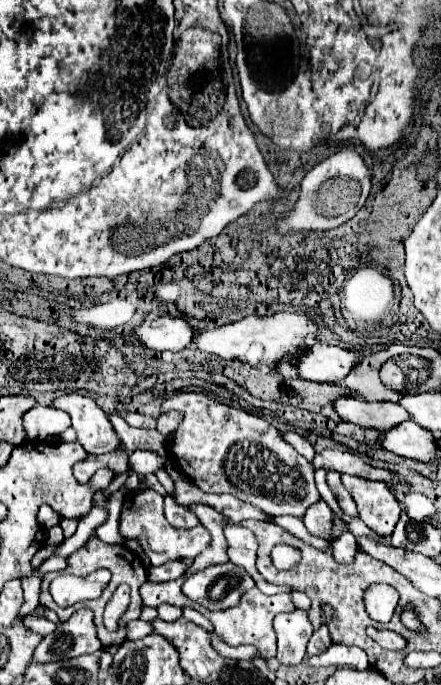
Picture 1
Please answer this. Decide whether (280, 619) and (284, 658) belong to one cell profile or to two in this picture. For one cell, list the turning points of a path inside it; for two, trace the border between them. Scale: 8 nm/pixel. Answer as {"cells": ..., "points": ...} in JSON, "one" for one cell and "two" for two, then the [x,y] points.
{"cells":"one","points":[[282,639]]}

